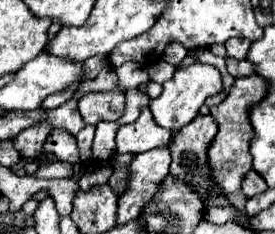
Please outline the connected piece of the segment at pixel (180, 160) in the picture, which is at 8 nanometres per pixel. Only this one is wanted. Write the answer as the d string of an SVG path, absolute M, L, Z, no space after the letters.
M198 115L194 121L190 121L186 127L180 129L178 137L172 141L170 149L172 149L172 165L170 165L170 175L172 177L178 177L182 181L186 181L186 185L190 185L190 189L194 189L194 193L200 195L204 207L206 205L206 199L210 195L216 195L216 197L224 197L222 191L218 189L218 183L214 181L212 177L212 169L208 165L208 147L212 145L214 137L216 137L216 131L218 131L218 125L216 121L210 117L210 115Z

